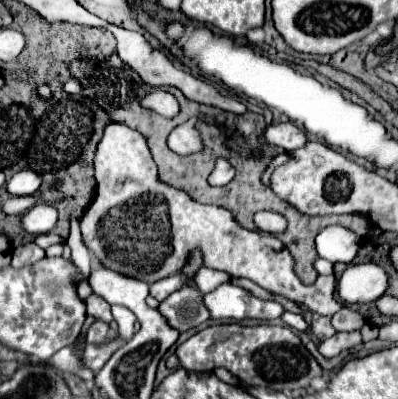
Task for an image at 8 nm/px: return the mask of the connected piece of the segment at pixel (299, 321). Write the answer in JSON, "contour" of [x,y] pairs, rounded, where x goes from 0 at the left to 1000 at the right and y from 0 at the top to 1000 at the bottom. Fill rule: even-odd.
{"contour":[[[724,774],[709,784],[709,805],[714,805],[724,820],[744,825],[744,830],[769,830],[769,825],[774,825],[764,794],[749,789],[749,784],[734,784],[734,779],[724,779]]]}

